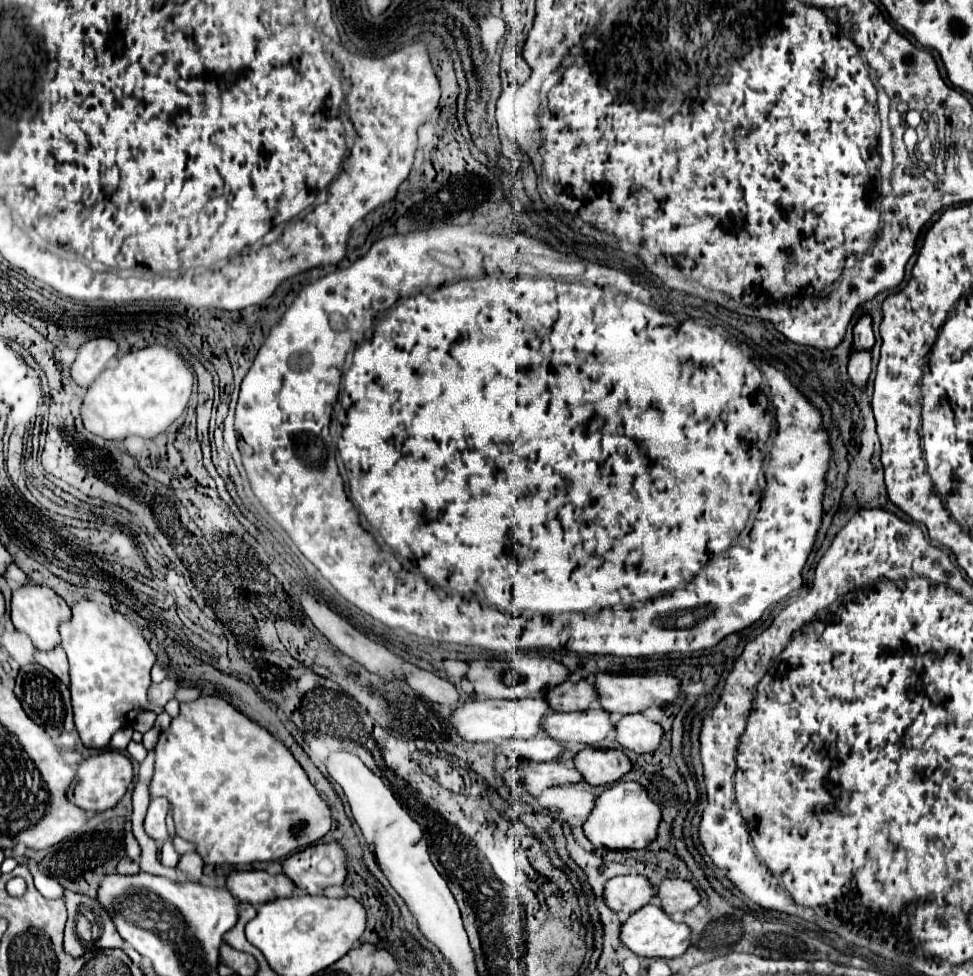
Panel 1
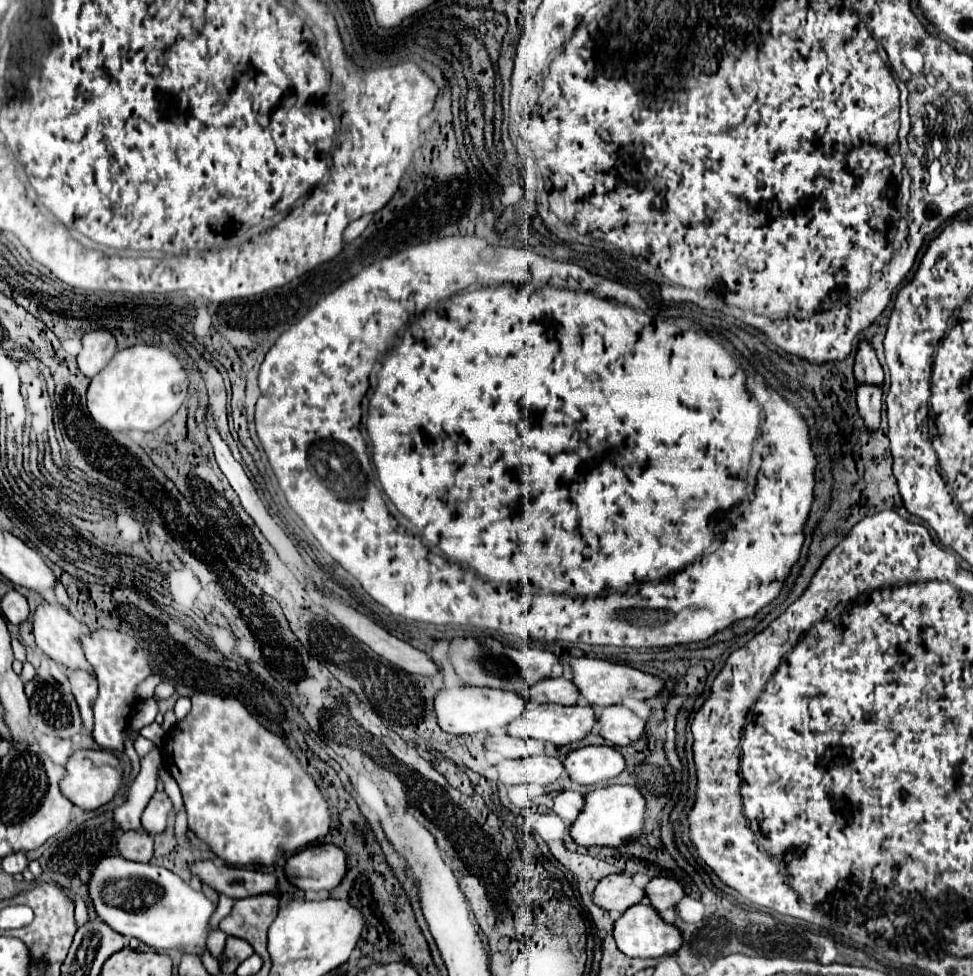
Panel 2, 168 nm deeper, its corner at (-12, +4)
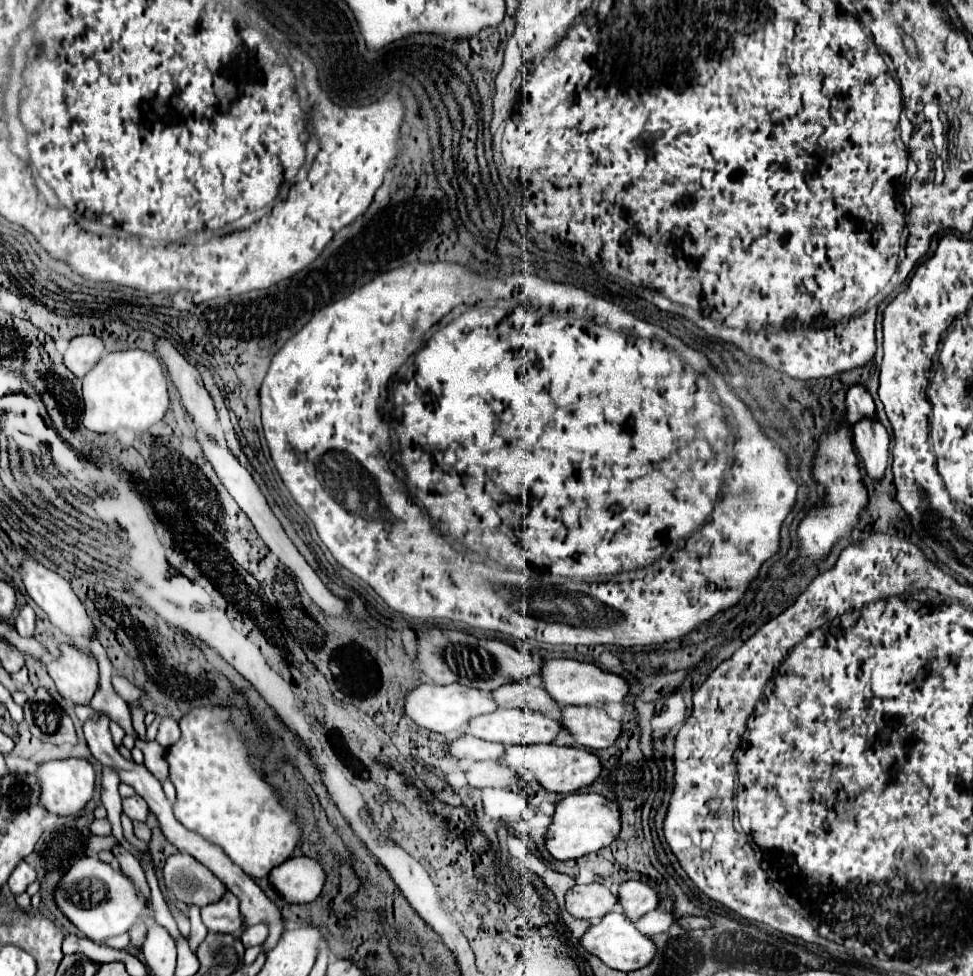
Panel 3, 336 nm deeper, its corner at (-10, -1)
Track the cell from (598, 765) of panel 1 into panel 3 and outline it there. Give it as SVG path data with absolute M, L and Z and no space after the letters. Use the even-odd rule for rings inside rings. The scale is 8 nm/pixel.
M549 743L549 745L511 745L511 747L507 747L503 759L515 771L517 769L531 771L547 791L563 793L563 795L593 785L603 771L601 759L593 751L579 749L579 747L559 747L555 743Z

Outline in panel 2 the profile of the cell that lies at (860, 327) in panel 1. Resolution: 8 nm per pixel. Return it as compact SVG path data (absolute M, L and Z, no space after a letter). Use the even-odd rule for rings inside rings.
M861 342L855 358L855 380L857 384L883 386L883 370L869 342Z

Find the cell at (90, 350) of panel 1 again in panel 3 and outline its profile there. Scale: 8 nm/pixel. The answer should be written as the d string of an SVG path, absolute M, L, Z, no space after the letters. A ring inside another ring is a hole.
M95 335L73 337L69 349L65 351L65 365L73 375L83 379L85 373L89 373L93 365L99 363L103 353L105 353L105 345L99 337Z

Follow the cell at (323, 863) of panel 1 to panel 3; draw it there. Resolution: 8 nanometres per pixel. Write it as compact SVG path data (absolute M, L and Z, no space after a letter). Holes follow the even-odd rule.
M293 857L277 865L269 873L271 885L283 895L287 903L311 903L325 885L327 873L317 859Z

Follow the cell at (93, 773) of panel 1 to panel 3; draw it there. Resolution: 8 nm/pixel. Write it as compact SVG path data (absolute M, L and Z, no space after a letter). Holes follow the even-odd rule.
M69 757L61 761L49 761L37 771L41 783L41 803L55 815L79 815L95 795L95 767L87 759Z

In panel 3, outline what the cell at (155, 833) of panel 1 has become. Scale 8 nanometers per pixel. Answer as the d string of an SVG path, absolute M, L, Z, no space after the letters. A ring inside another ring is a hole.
M139 795L129 797L129 799L123 799L123 811L125 811L125 815L131 821L141 821L141 823L147 823L147 817L151 813L149 811L149 805Z

